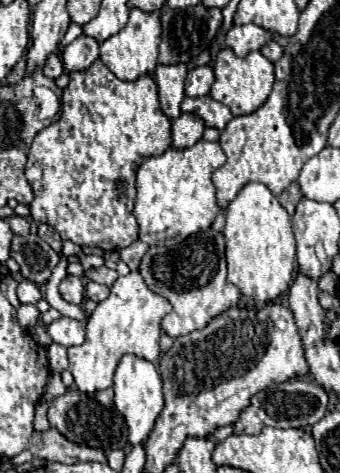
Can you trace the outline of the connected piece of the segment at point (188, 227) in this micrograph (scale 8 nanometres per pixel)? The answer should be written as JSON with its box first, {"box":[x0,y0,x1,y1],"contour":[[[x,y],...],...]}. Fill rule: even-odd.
{"box":[134,139,226,245],"contour":[[[200,139],[192,147],[174,149],[168,147],[162,155],[148,157],[136,177],[136,207],[134,217],[140,225],[140,241],[156,245],[172,237],[190,237],[192,233],[204,231],[212,225],[218,213],[216,187],[212,183],[212,173],[226,161],[226,155],[216,141]]]}

